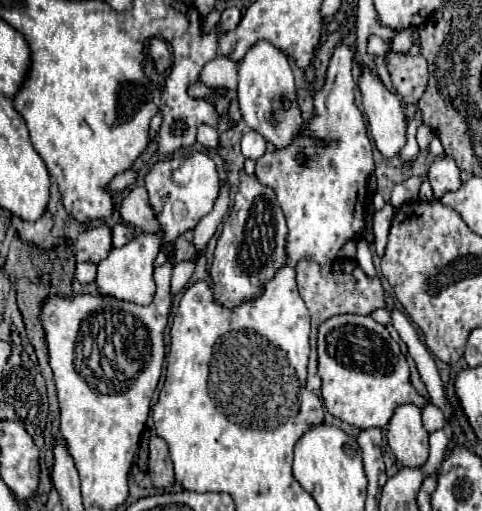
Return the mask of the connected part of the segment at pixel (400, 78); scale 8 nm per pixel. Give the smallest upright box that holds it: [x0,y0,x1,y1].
[386,52,428,104]

